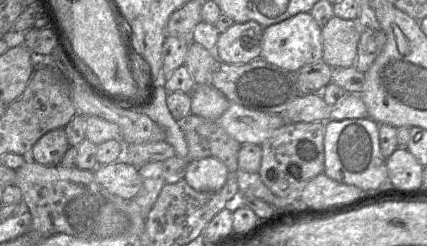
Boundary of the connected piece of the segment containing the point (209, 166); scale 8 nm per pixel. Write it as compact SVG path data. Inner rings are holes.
M205 157L187 160L184 180L198 192L216 192L220 190L228 177L228 168L219 159Z

